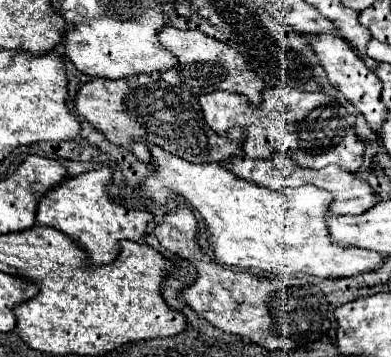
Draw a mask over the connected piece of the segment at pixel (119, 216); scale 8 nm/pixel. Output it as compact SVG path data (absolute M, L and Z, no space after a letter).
M109 167L81 173L79 177L67 179L53 191L45 193L37 205L37 223L55 227L65 235L69 235L87 251L89 261L95 265L105 265L115 261L120 252L119 242L123 239L129 241L143 239L147 223L153 219L149 211L127 209L123 205L117 205L107 195L107 187L111 179L113 179L113 171Z

